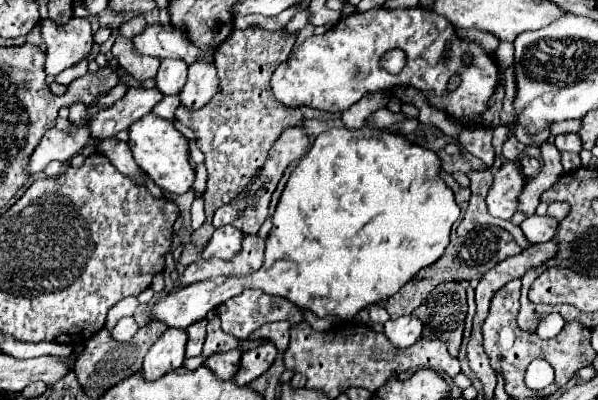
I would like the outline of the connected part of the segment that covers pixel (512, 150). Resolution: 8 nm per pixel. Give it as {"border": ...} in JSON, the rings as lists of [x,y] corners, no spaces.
{"border":[[[509,126],[509,128],[511,128],[511,136],[509,136],[509,140],[503,144],[503,156],[505,156],[505,160],[511,160],[511,162],[515,162],[515,164],[519,166],[519,154],[525,150],[525,146],[515,140],[515,136],[513,136],[513,128],[515,128],[515,126]]]}

